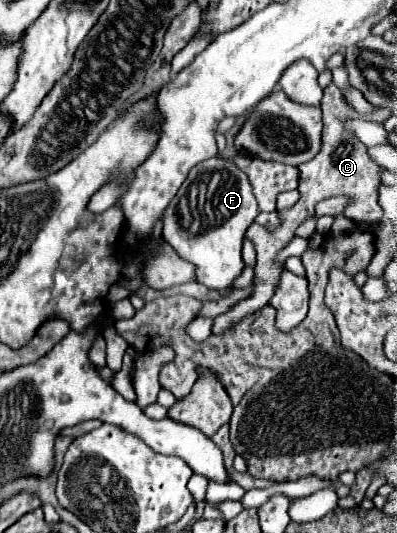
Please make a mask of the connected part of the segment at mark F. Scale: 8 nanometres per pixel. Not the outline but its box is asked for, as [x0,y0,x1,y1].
[163,156,259,288]

